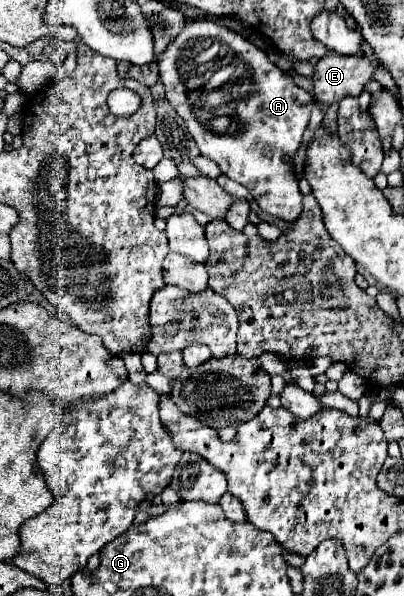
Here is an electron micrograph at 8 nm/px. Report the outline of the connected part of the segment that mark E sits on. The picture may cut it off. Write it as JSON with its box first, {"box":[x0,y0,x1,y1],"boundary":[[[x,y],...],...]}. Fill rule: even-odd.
{"box":[312,53,374,109],"boundary":[[[326,53],[314,65],[312,83],[316,105],[328,109],[332,103],[340,103],[346,95],[358,97],[368,79],[372,79],[374,67],[368,57],[346,57],[338,53]]]}

